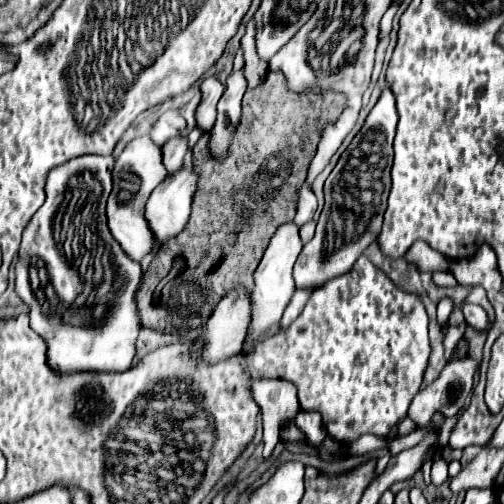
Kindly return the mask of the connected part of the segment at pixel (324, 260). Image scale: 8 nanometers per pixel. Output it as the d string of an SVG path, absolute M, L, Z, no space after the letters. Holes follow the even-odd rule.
M385 88L379 102L369 112L361 132L357 134L353 144L341 154L337 166L325 180L325 206L317 220L315 236L309 244L303 246L303 252L293 270L297 288L307 290L325 284L331 278L347 274L357 262L357 258L365 252L365 248L377 240L391 190L393 138L395 138L397 120L399 116L395 108L395 96L389 88ZM373 134L379 134L379 154L361 152L359 144Z

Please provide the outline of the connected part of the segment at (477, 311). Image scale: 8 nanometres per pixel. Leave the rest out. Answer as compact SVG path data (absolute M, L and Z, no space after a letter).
M465 304L462 308L462 312L467 324L478 330L485 329L487 327L489 323L488 315L481 306Z

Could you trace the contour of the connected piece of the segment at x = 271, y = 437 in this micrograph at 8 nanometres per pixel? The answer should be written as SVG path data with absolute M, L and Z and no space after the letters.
M257 380L253 392L263 414L263 457L270 460L283 422L299 412L297 390L285 380Z

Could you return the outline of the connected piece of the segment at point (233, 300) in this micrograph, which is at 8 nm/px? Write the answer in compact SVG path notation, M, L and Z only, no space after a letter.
M237 284L215 306L207 326L203 330L205 350L203 356L209 362L225 360L243 350L251 322L251 292Z

